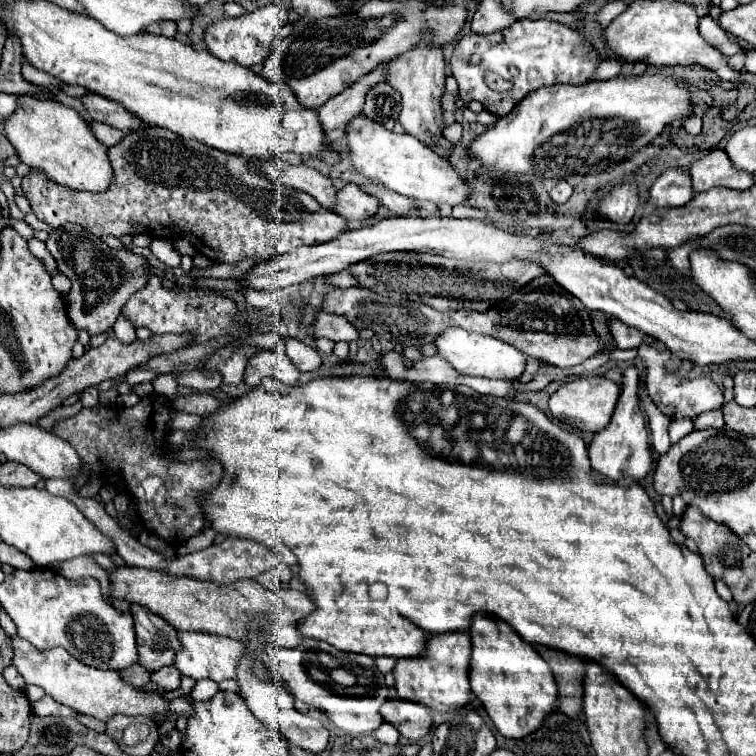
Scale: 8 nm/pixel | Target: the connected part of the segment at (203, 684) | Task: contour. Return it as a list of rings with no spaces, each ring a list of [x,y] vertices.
[[[199,680],[195,684],[195,688],[191,690],[191,698],[193,700],[209,700],[217,690],[219,690],[217,682],[213,682],[213,680]]]

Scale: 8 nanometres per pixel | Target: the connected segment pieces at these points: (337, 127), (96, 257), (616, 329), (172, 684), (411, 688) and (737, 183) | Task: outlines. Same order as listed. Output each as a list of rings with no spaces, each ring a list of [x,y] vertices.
[[[377,66],[375,70],[365,74],[361,80],[357,80],[353,86],[349,86],[341,94],[329,98],[317,110],[317,116],[319,116],[321,128],[325,132],[327,144],[333,144],[335,140],[339,140],[343,136],[345,124],[353,116],[361,114],[361,108],[363,108],[363,102],[365,102],[365,92],[369,90],[369,86],[373,86],[373,84],[377,84],[381,80],[383,80],[381,66]]]
[[[65,224],[53,228],[45,240],[47,250],[57,262],[57,268],[71,280],[71,292],[67,294],[67,314],[77,330],[89,332],[89,336],[105,334],[113,328],[123,304],[145,284],[147,260],[131,250],[113,250],[101,238],[93,236],[81,226]]]
[[[611,320],[609,330],[613,334],[613,340],[617,348],[637,348],[643,342],[651,342],[653,338],[647,338],[643,332],[637,332],[637,328],[629,328],[627,324],[621,324],[619,320]]]
[[[165,666],[165,668],[151,674],[151,682],[159,690],[177,690],[179,680],[181,680],[181,672],[175,666]]]
[[[447,632],[431,636],[425,642],[425,654],[415,658],[399,658],[393,676],[399,698],[425,704],[435,710],[449,710],[469,704],[469,656],[471,644],[467,632]]]
[[[715,148],[707,156],[703,156],[701,160],[693,162],[687,172],[691,176],[691,184],[693,184],[695,194],[707,192],[715,186],[725,186],[731,190],[747,190],[755,184],[753,174],[735,170],[731,166],[727,154],[721,148]]]

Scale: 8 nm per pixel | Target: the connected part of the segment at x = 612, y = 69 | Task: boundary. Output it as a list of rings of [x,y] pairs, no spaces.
[[[605,60],[599,64],[599,80],[609,80],[609,78],[615,78],[617,74],[621,72],[621,64],[617,60]]]

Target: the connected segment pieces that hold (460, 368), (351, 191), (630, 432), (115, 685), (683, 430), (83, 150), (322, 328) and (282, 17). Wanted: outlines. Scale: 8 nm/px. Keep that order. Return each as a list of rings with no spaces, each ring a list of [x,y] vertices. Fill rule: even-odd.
[[[447,328],[443,334],[439,334],[433,342],[437,346],[437,356],[441,356],[445,362],[449,362],[461,376],[471,378],[489,378],[489,380],[505,380],[505,378],[519,378],[525,370],[525,354],[515,350],[513,346],[495,340],[491,336],[473,334],[463,328]]]
[[[347,184],[337,192],[337,208],[333,208],[333,212],[351,222],[365,218],[365,214],[377,214],[377,206],[379,200],[375,196],[365,194],[357,184]]]
[[[629,366],[623,372],[621,398],[617,402],[613,418],[611,418],[611,422],[609,422],[609,426],[605,430],[593,434],[593,440],[591,440],[591,446],[589,446],[591,468],[597,474],[607,476],[611,480],[631,478],[635,482],[643,482],[649,476],[651,468],[653,468],[651,450],[649,450],[649,434],[647,434],[647,426],[645,426],[645,416],[641,412],[639,398],[637,398],[637,384],[639,384],[639,370],[637,370],[637,366]]]
[[[11,638],[13,646],[13,660],[11,664],[19,670],[19,674],[25,678],[25,684],[33,684],[45,690],[47,696],[53,700],[73,708],[79,714],[93,716],[99,720],[107,720],[113,714],[123,714],[123,716],[147,716],[153,718],[155,714],[167,714],[171,710],[173,716],[185,714],[189,716],[193,710],[189,708],[191,704],[183,698],[175,698],[171,704],[163,700],[161,694],[143,694],[141,690],[125,684],[115,670],[95,670],[89,666],[83,666],[79,660],[75,660],[67,650],[63,648],[51,648],[51,650],[37,650],[33,648],[27,640]]]
[[[681,418],[681,420],[671,420],[669,424],[669,438],[671,443],[679,442],[683,436],[687,436],[689,432],[693,432],[693,420],[691,418]]]
[[[17,94],[17,110],[3,122],[7,140],[15,146],[17,154],[27,166],[37,166],[47,172],[47,176],[63,186],[69,186],[73,190],[89,190],[89,192],[103,192],[109,188],[113,180],[113,170],[107,160],[107,146],[95,140],[95,136],[89,130],[87,120],[73,108],[67,108],[55,100],[43,100],[33,94]]]
[[[323,310],[317,312],[317,324],[313,324],[313,334],[317,338],[329,338],[333,342],[359,340],[359,332],[353,324],[349,324],[341,316],[335,316],[335,314],[329,314]]]
[[[269,4],[251,14],[243,14],[239,18],[217,20],[205,28],[207,50],[221,60],[233,60],[247,68],[253,64],[259,64],[269,54],[269,48],[271,48],[277,32],[287,24],[287,12],[289,10],[283,4]]]

